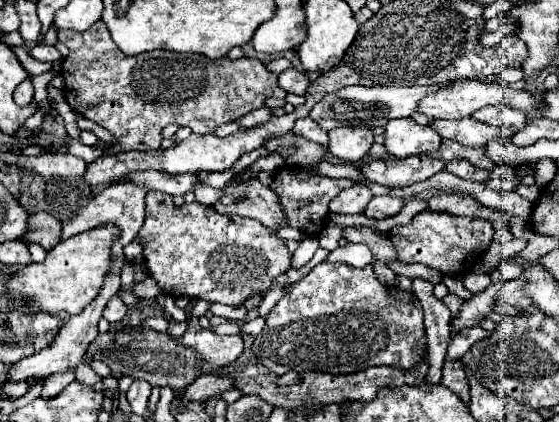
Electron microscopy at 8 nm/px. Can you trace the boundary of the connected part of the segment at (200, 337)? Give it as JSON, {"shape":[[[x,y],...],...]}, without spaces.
{"shape":[[[189,318],[187,332],[181,338],[177,338],[177,340],[183,346],[195,348],[201,354],[201,358],[205,360],[205,364],[209,366],[209,370],[231,364],[243,352],[241,334],[219,336],[213,330],[201,328],[197,318]]]}

